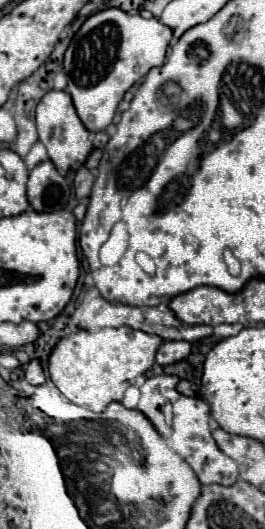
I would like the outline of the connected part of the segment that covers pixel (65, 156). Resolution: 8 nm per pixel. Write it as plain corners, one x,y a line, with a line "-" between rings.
48,91
36,107
36,125
38,125
38,137
40,137
42,145
46,147
50,161
56,165
56,169
78,171
86,163
88,155
92,153
92,143
88,139
88,129
78,119
68,93

